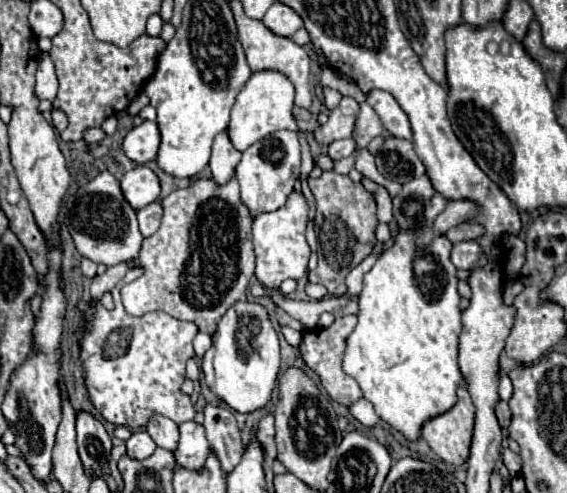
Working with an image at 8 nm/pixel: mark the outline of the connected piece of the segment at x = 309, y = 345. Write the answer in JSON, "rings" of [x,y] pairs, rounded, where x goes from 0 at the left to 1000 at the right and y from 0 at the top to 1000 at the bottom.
{"rings":[[[603,641],[603,645],[593,645],[586,653],[586,661],[578,661],[578,665],[543,669],[533,686],[533,698],[529,698],[529,718],[533,718],[536,734],[564,763],[564,775],[578,791],[586,811],[610,819],[610,824],[617,824],[621,815],[638,807],[638,795],[635,795],[635,783],[628,779],[628,771],[621,771],[603,751],[603,718],[607,718],[607,706],[610,706],[610,686],[617,682],[624,661],[628,661],[628,641]]]}

